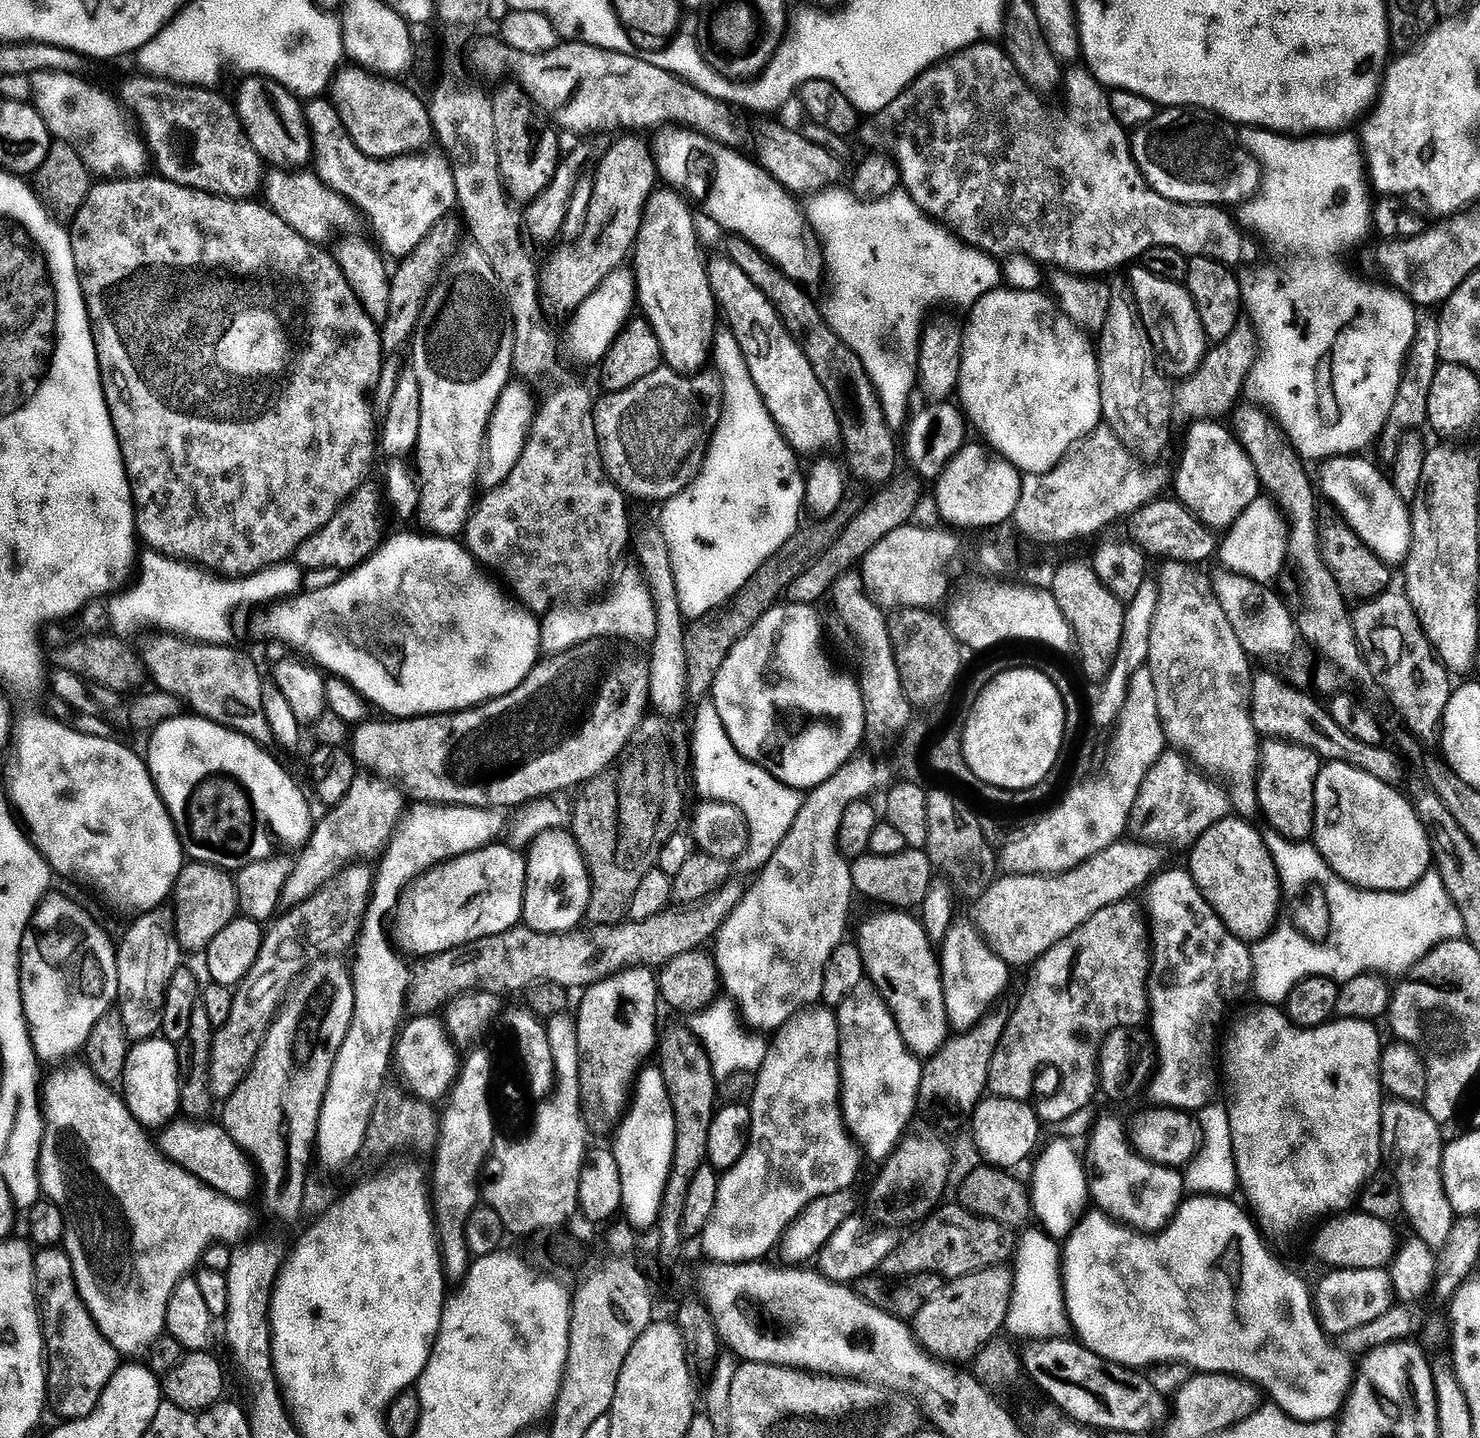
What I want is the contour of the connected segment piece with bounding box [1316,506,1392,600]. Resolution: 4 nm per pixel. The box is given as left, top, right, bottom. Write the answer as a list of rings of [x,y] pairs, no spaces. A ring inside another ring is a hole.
[[[1321,507],[1317,511],[1318,546],[1320,555],[1327,564],[1327,568],[1334,574],[1335,580],[1341,589],[1352,599],[1375,600],[1391,587],[1392,574],[1389,568],[1381,561],[1379,555],[1365,547],[1356,532],[1345,522],[1344,517],[1336,511],[1335,507]]]

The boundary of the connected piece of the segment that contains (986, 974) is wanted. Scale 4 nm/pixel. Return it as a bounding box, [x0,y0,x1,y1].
[939,927,1009,1034]

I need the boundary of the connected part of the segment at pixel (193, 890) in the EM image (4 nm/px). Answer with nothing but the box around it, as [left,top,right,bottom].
[174,861,238,952]

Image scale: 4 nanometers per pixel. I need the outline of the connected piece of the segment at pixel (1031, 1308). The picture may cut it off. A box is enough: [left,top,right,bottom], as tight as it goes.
[1010,1231,1069,1341]

